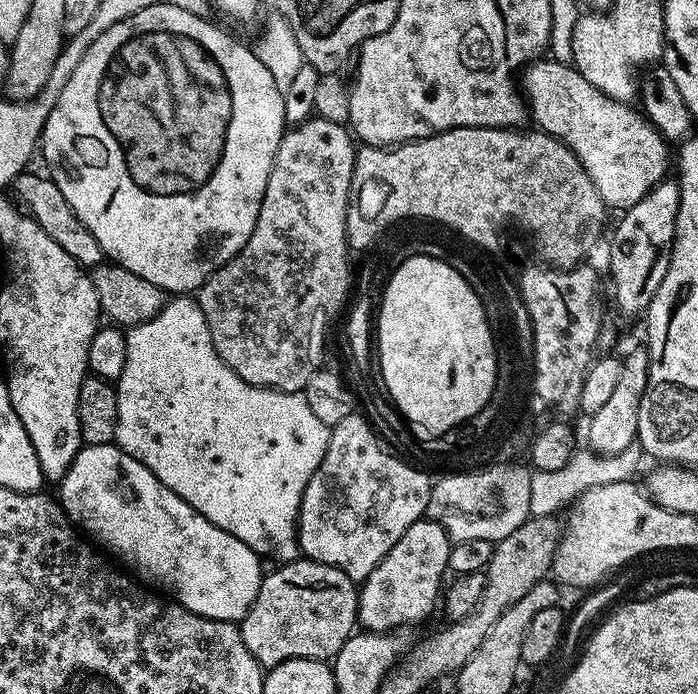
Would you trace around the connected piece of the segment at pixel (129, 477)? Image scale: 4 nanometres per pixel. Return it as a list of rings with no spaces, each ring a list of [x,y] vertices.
[[[115,443],[89,444],[81,447],[70,470],[59,480],[58,488],[58,503],[73,525],[91,537],[109,557],[117,556],[121,560],[119,563],[137,581],[167,594],[177,604],[199,616],[233,622],[244,619],[260,589],[261,557],[250,550],[246,542],[234,538],[234,534],[214,526],[214,522],[198,514],[198,510],[174,494],[174,490],[162,486],[162,482],[158,482],[156,475],[146,470],[138,458],[130,458],[130,454],[117,448]]]

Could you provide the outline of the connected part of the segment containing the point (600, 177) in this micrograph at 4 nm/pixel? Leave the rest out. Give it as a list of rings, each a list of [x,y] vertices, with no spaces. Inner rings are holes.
[[[551,58],[533,60],[522,72],[522,95],[530,109],[530,120],[536,123],[533,125],[547,136],[562,141],[576,155],[609,209],[632,208],[650,194],[652,187],[665,179],[669,141],[648,121],[643,111],[636,109],[635,112],[631,103],[616,101],[600,92],[572,64]]]

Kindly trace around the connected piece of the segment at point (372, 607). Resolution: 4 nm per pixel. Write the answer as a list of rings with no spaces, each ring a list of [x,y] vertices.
[[[425,518],[414,522],[414,526],[390,546],[390,554],[370,570],[370,578],[359,585],[356,601],[359,627],[370,632],[394,632],[407,629],[407,624],[422,623],[435,606],[437,609],[441,599],[452,545],[453,541],[437,520]]]

